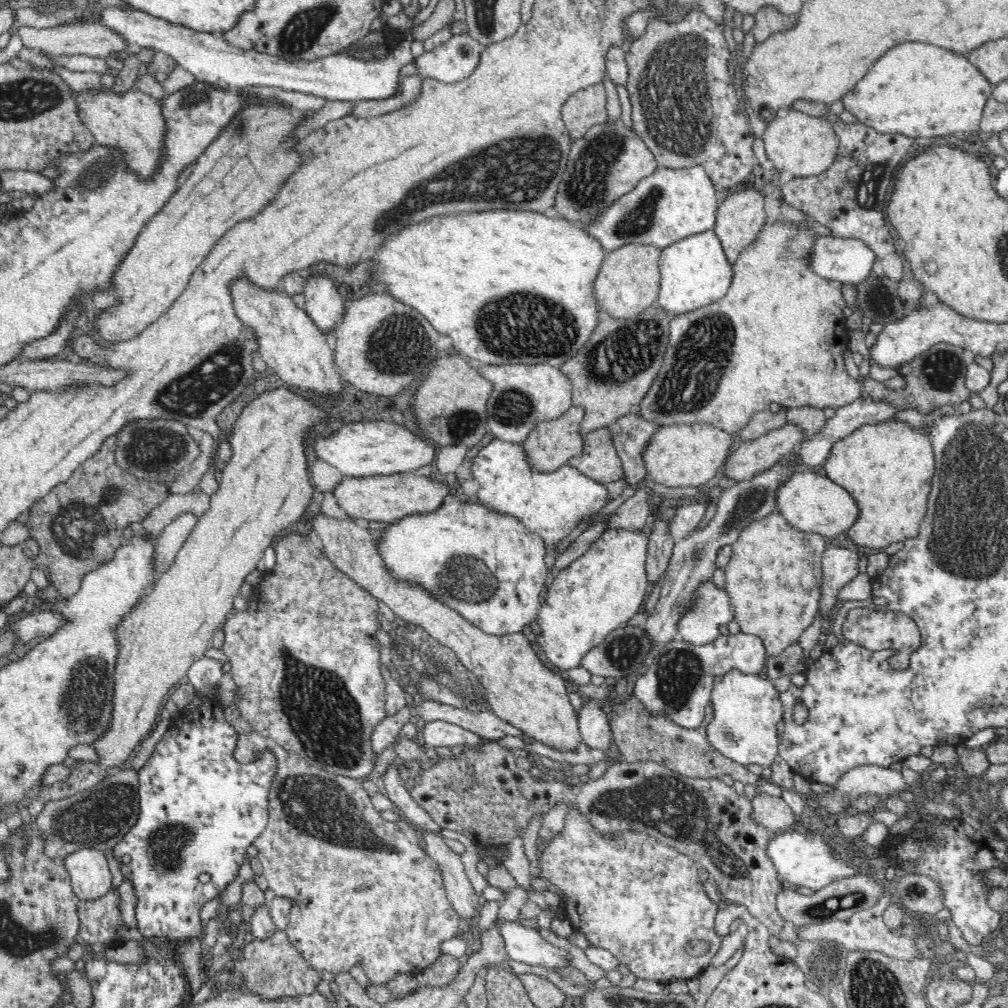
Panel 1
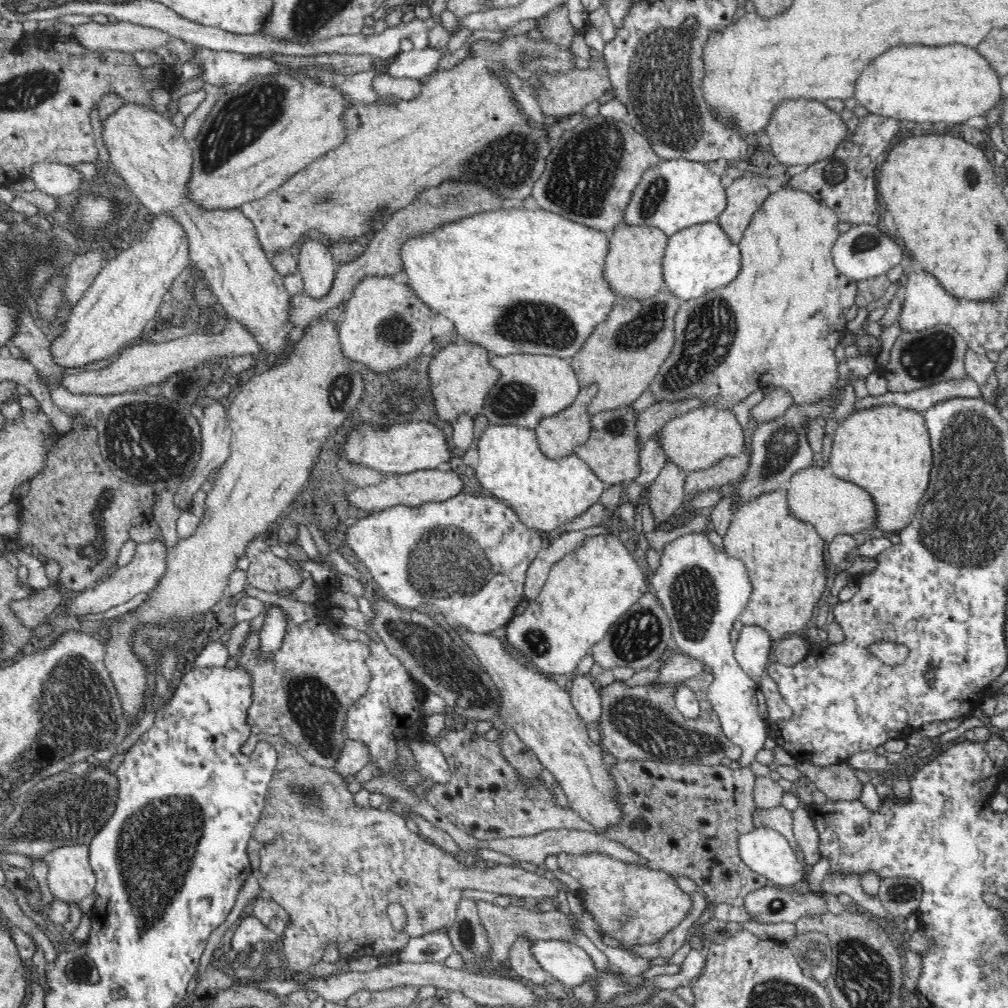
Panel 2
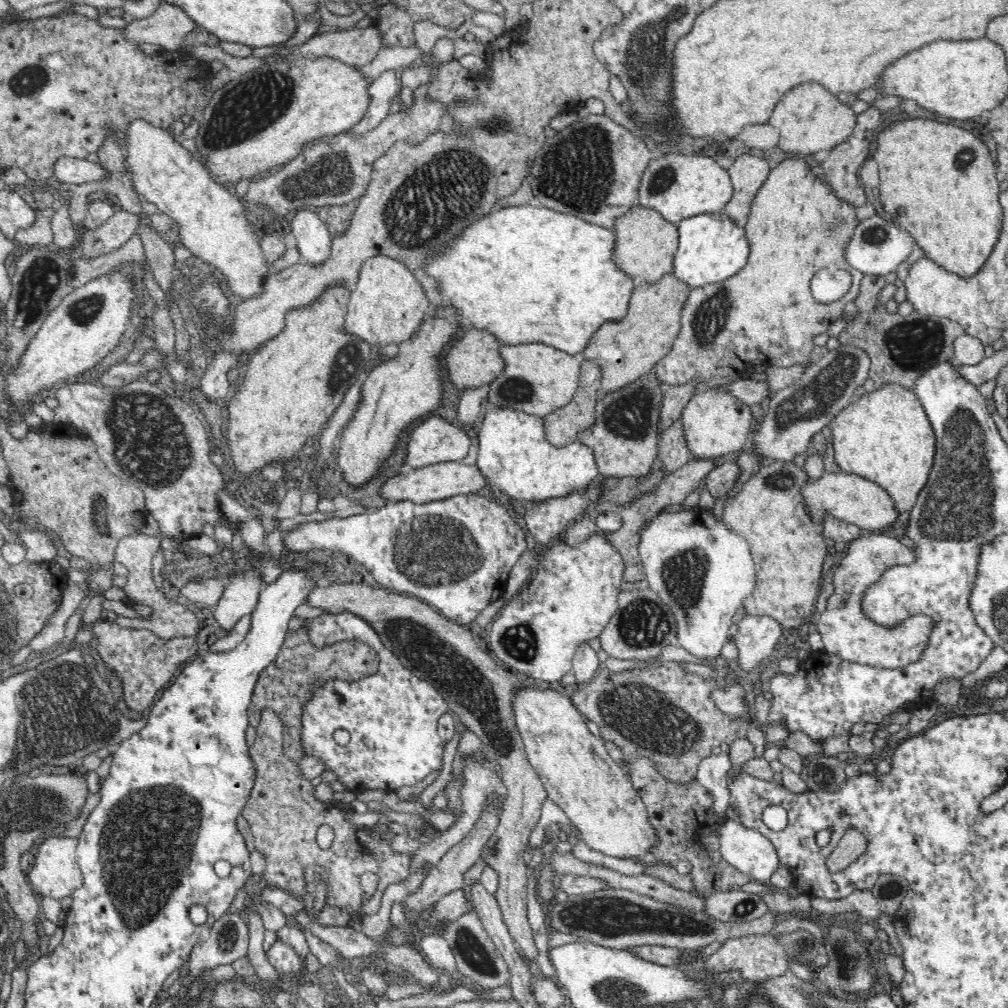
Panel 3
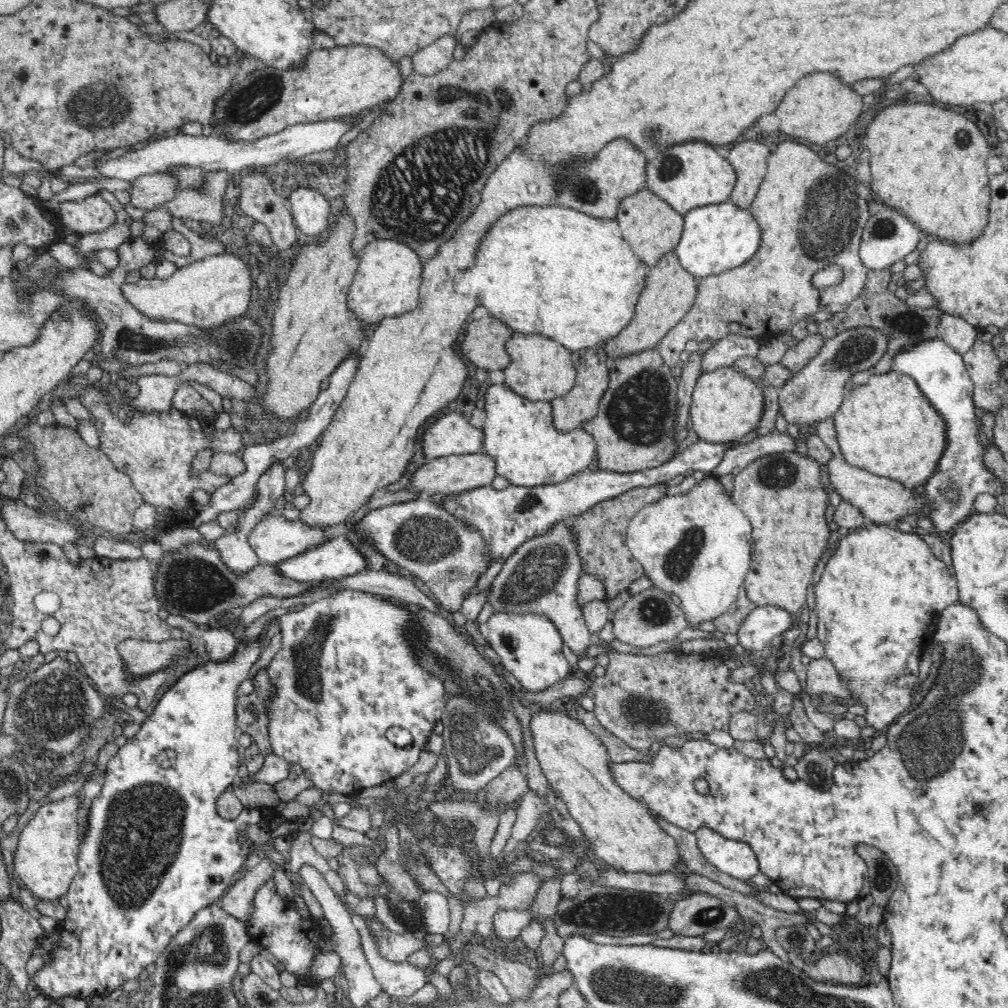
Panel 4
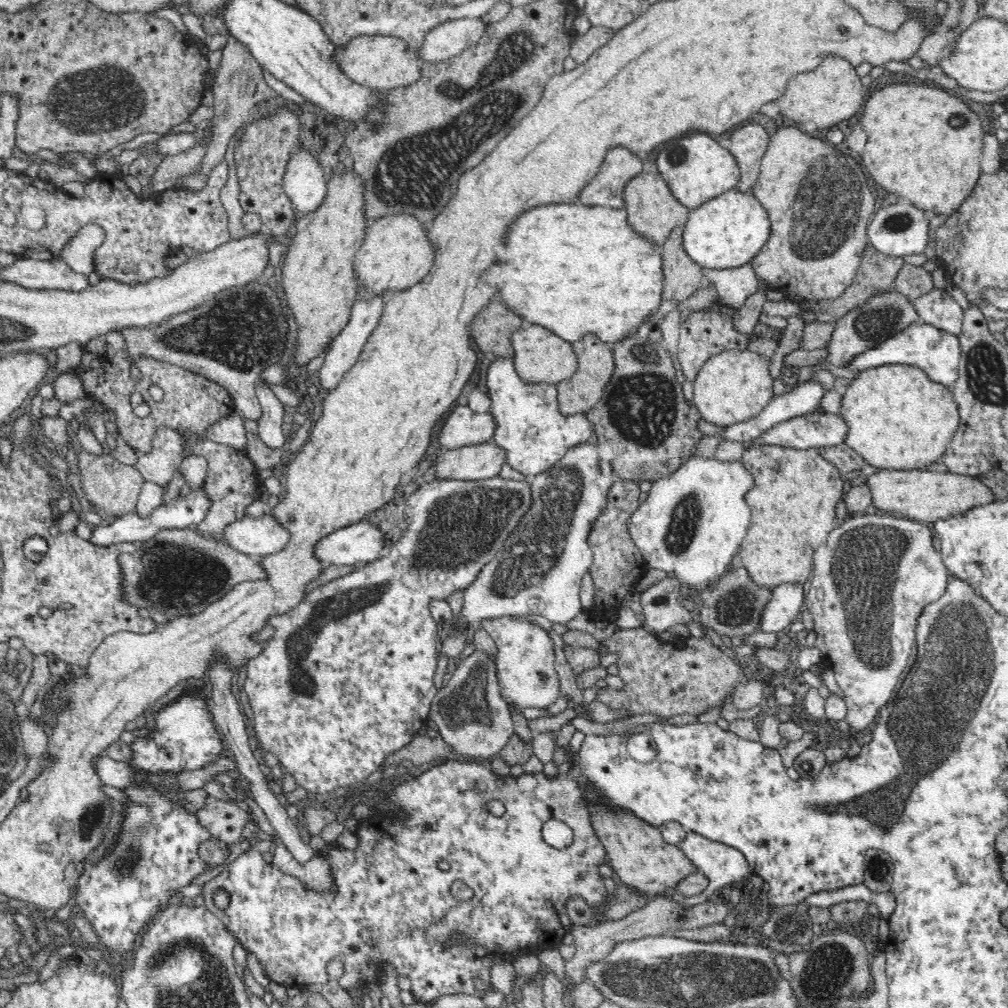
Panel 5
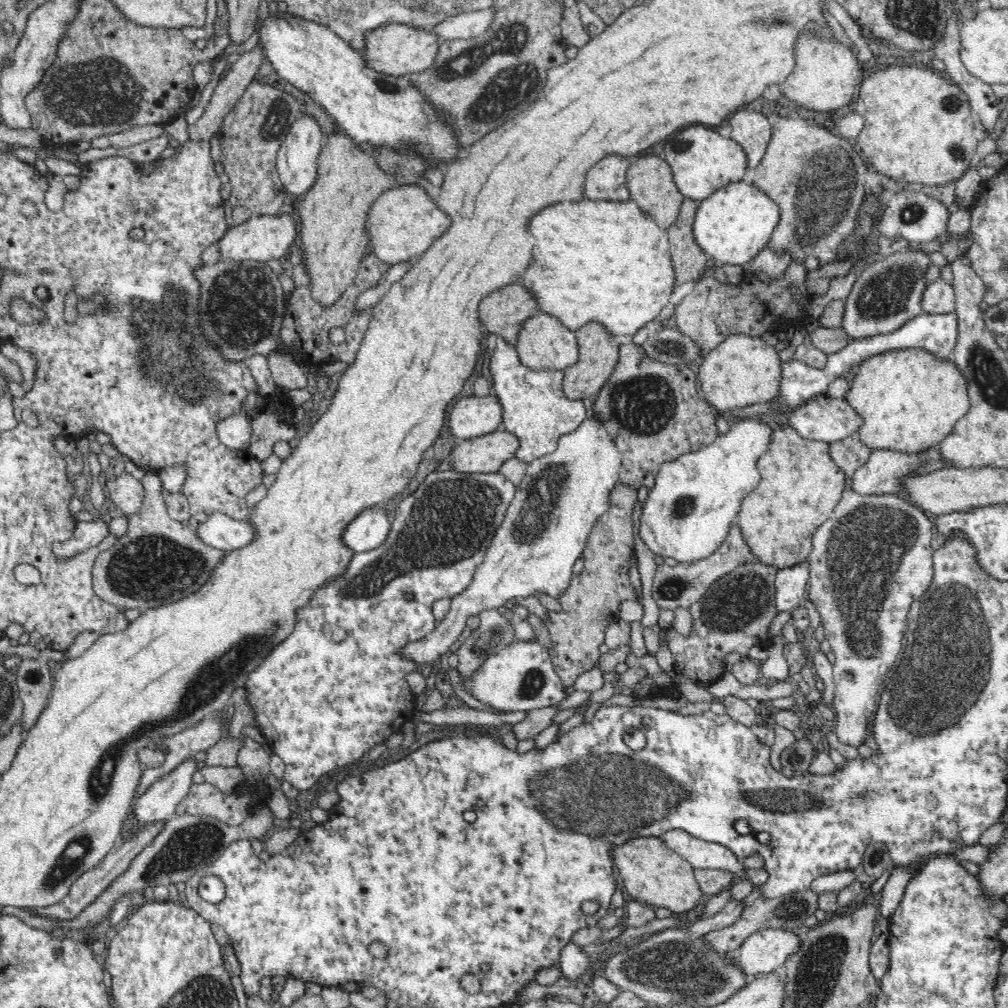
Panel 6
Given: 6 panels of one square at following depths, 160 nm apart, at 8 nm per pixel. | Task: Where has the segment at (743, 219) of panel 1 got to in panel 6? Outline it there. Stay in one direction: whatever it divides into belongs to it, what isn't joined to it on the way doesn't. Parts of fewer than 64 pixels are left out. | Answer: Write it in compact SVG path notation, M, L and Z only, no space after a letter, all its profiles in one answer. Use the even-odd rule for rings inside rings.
M761 104L748 107L748 110L736 110L730 114L729 123L732 127L731 138L742 146L746 153L747 167L754 170L764 158L771 139L766 106Z

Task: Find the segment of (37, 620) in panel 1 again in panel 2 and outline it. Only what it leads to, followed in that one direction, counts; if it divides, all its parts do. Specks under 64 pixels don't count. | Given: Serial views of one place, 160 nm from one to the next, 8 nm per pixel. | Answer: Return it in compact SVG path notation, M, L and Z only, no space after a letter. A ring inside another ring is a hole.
M206 401L203 405L204 416L199 420L201 427L201 456L198 459L198 466L194 468L194 474L178 486L178 491L173 494L174 504L179 512L188 511L191 508L192 496L201 490L202 485L208 480L212 471L217 471L227 461L231 449L231 429L224 407L219 401ZM156 540L155 542L138 544L136 554L134 554L130 563L116 567L107 578L90 589L79 591L72 602L60 606L57 609L58 612L63 611L66 616L74 616L74 618L82 618L82 616L88 616L88 614L102 614L102 612L110 610L112 606L124 604L128 600L132 600L134 596L154 589L166 572L168 554L165 542Z

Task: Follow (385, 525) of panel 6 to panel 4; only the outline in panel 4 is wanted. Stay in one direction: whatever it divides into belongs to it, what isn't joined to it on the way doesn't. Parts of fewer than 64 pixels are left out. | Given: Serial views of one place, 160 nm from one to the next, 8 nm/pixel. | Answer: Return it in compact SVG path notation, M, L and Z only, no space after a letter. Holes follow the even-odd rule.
M346 533L336 534L333 537L328 543L323 543L302 555L278 563L277 570L286 578L313 584L326 580L338 580L338 578L352 576L364 570L367 565L366 558L348 541Z

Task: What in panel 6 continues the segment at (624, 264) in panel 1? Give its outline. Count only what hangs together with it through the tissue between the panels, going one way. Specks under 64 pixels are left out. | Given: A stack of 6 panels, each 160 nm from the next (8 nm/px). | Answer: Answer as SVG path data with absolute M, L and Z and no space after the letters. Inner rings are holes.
M636 155L628 157L630 163L626 175L626 186L629 190L630 199L641 209L650 215L652 220L662 228L668 228L680 213L680 206L685 196L675 185L670 165L660 155Z

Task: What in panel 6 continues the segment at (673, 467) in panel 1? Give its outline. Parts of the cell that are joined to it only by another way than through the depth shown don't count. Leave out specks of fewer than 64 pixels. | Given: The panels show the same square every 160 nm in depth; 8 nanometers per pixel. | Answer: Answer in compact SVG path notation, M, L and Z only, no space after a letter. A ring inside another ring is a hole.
M732 334L705 355L696 368L698 389L720 414L733 412L734 408L767 403L779 393L781 364L774 346L762 341L760 336Z

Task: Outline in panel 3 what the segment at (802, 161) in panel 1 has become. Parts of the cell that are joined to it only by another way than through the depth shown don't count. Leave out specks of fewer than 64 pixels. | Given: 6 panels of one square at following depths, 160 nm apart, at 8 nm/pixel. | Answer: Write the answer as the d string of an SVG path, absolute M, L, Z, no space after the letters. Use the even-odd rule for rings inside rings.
M805 82L794 86L779 100L769 123L779 131L777 145L784 152L804 156L834 148L844 142L854 130L856 117L850 105L840 103L837 95L830 94L818 82Z

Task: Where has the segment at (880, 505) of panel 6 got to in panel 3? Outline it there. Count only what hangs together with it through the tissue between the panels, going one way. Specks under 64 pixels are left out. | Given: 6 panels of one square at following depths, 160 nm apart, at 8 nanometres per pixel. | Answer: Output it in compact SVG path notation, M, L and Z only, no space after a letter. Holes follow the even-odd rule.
M888 531L863 533L857 540L850 542L846 552L837 558L838 568L833 576L834 592L827 600L827 607L824 612L814 616L815 626L823 640L822 649L826 653L832 653L845 661L855 662L858 665L870 665L882 669L898 669L915 663L924 652L928 644L931 620L925 614L914 614L902 620L898 626L880 626L872 622L861 609L863 592L872 586L885 570L898 565L910 565L915 559L914 549L903 546L896 540L893 534Z

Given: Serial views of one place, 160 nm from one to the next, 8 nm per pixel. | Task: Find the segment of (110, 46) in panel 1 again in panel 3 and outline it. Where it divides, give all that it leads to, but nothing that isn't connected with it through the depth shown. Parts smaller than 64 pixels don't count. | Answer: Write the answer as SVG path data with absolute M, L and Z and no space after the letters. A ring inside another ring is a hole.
M165 1L148 18L134 20L123 28L123 34L136 44L153 44L166 51L183 51L183 39L194 30L195 22L184 12Z

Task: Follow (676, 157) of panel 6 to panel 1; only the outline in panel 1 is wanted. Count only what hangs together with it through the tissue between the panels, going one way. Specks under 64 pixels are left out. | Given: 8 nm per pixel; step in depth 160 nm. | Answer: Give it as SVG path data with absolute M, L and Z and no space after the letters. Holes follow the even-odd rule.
M658 166L654 174L642 178L628 194L617 198L602 214L589 223L577 224L600 241L605 254L628 244L649 244L664 250L686 236L713 230L722 193L711 180L702 166L678 170Z

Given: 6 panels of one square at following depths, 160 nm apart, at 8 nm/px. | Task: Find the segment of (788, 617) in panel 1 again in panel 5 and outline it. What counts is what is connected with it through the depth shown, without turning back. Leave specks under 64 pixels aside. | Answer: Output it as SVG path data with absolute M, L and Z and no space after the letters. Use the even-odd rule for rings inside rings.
M758 445L744 450L741 463L754 479L754 485L745 494L751 518L739 552L742 566L758 586L769 588L770 591L784 582L805 585L811 576L814 552L826 545L830 530L838 525L836 504L846 491L843 476L816 449L796 450L776 445Z

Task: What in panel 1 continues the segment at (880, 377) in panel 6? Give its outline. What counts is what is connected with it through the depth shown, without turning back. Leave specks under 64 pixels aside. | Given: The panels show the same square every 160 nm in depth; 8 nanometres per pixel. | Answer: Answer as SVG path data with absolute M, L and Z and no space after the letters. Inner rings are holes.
M897 420L864 425L835 443L823 466L824 475L846 489L860 510L856 522L844 532L845 541L882 551L891 544L917 538L935 474L929 435Z

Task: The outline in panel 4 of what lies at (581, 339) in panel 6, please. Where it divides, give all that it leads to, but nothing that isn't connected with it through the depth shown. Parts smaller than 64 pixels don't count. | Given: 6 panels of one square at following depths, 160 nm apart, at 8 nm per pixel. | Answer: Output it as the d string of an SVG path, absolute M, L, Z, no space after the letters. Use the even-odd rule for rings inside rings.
M602 346L573 351L573 365L577 371L574 386L570 388L570 392L566 392L564 396L558 396L552 401L554 427L562 433L580 429L588 420L594 419L598 415L599 403L609 383L611 364Z

